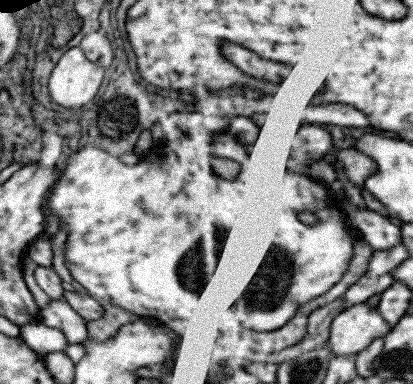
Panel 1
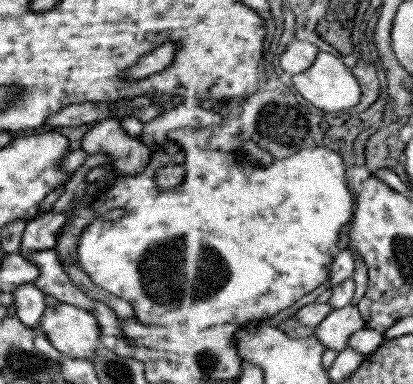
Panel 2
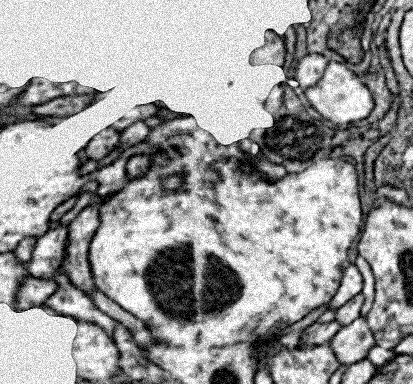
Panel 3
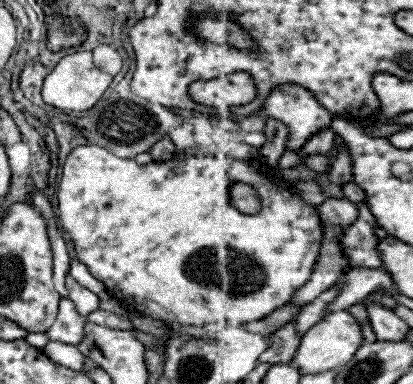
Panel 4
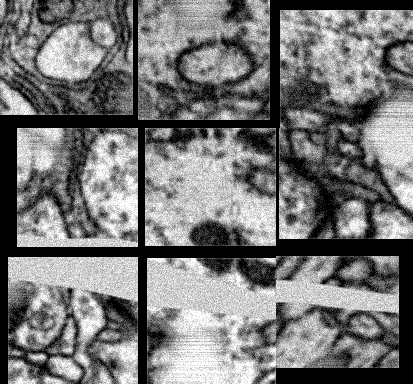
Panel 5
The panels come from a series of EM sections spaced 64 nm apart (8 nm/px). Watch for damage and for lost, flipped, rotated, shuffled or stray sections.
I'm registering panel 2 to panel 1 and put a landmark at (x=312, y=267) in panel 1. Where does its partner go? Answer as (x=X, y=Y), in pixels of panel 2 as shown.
(x=116, y=262)

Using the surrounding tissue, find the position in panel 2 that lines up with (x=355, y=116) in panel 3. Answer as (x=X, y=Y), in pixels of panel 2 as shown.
(x=346, y=104)

